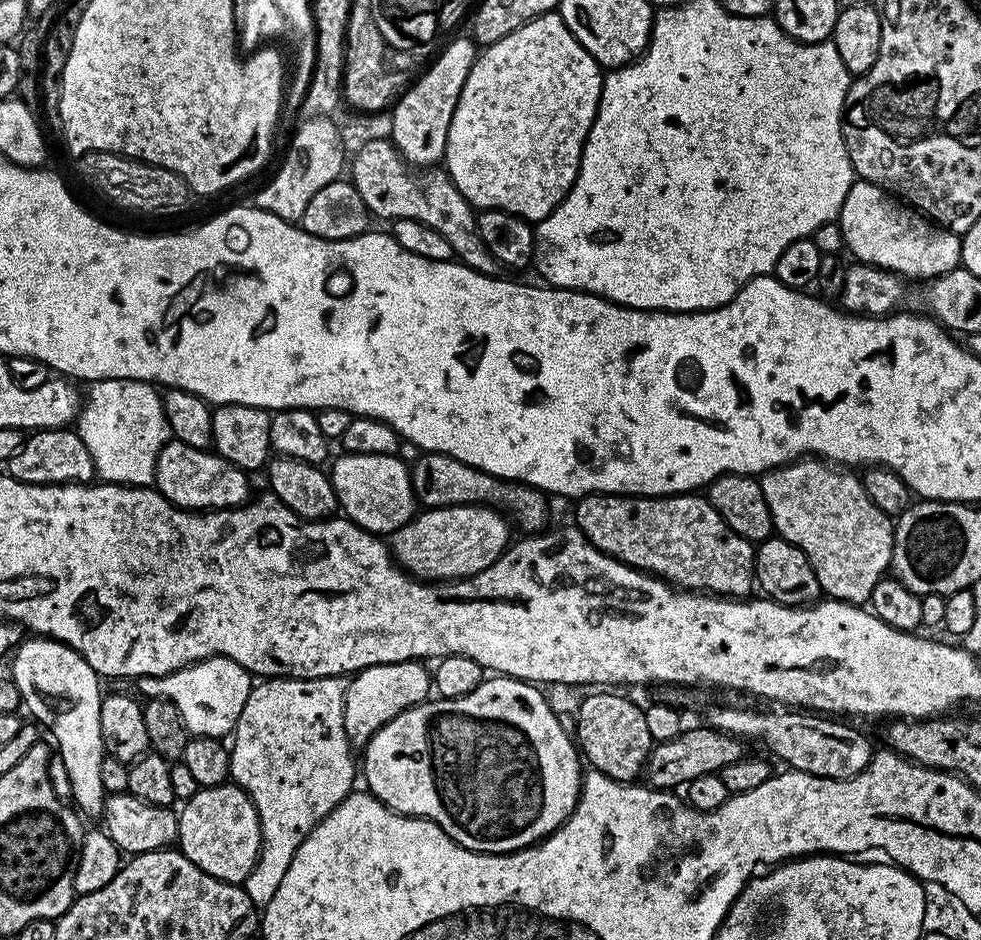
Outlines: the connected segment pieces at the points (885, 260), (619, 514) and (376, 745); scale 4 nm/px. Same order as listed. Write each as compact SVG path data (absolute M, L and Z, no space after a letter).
M857 179L842 202L838 217L844 248L852 251L857 261L873 264L907 278L912 282L932 280L961 267L961 237L928 219L915 208L901 202L891 192Z
M593 494L575 501L575 527L584 533L590 543L608 556L668 581L681 589L711 594L721 598L744 598L754 588L756 554L753 541L742 538L722 522L722 514L710 506L700 494L675 496L621 496L619 494Z
M493 675L485 678L470 694L462 694L462 698L441 700L429 698L424 703L398 714L370 742L362 749L362 780L365 780L367 791L381 800L388 808L401 812L404 816L418 816L421 820L433 820L445 834L454 842L458 842L471 852L491 852L493 854L507 854L519 852L521 848L531 848L544 839L557 828L561 828L568 816L576 808L577 798L580 796L582 783L582 756L574 743L573 737L560 725L558 717L552 713L548 700L543 696L537 685L528 683L527 680L516 680L513 676Z

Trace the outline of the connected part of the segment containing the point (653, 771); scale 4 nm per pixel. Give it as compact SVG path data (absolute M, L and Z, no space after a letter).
M707 726L699 727L685 727L679 736L657 743L648 753L643 775L648 776L647 783L651 787L657 790L676 790L679 784L680 787L687 785L694 778L720 773L725 766L745 755L745 745L736 737Z

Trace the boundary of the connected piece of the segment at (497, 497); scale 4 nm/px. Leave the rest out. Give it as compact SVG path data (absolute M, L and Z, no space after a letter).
M425 452L417 457L416 465L413 463L410 468L412 489L425 509L482 504L486 508L499 510L515 527L517 524L521 528L521 533L545 531L549 497L539 488L519 482L505 482L501 476L483 472L466 462L458 462L458 458L450 458L441 452Z

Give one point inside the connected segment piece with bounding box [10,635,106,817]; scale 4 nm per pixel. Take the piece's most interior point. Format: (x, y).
(61, 690)

